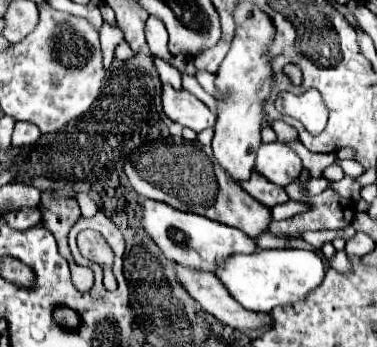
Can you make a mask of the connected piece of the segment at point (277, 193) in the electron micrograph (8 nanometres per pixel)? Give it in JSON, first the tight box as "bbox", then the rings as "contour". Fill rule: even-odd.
{"bbox":[242,172,288,208],"contour":[[[252,172],[250,180],[246,180],[246,184],[242,182],[242,188],[256,198],[260,204],[264,204],[266,208],[274,208],[276,204],[284,204],[288,202],[288,194],[282,186],[274,186],[270,180],[264,180],[260,174]]]}

